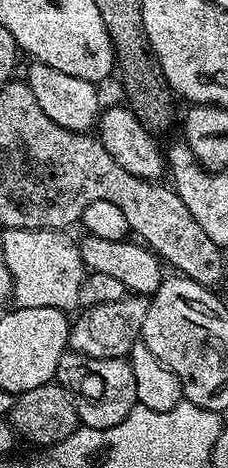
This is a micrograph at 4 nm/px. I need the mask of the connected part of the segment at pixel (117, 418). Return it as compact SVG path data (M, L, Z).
M68 352L61 356L55 373L58 385L71 394L80 423L94 430L113 428L136 406L131 363L127 358L90 358Z

